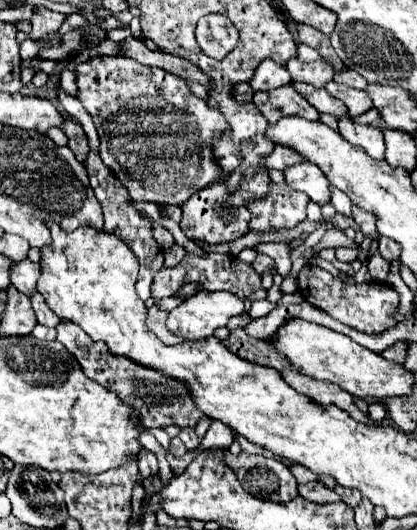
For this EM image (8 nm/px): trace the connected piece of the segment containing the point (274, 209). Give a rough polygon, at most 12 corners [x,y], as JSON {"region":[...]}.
{"region":[[272,184],[270,194],[248,202],[252,230],[294,228],[310,198]]}

